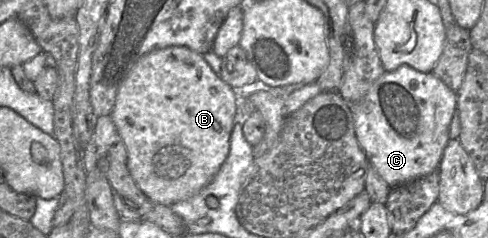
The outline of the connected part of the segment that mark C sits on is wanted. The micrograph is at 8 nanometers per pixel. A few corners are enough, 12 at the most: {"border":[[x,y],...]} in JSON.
{"border":[[408,65],[350,104],[392,188],[438,169],[457,95]]}

